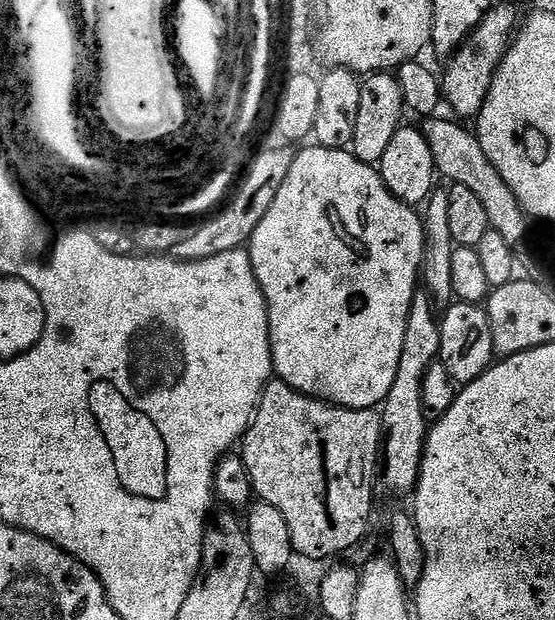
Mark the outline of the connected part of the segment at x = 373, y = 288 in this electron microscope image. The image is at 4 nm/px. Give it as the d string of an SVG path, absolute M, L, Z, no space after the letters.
M312 143L295 154L290 175L278 190L270 211L258 223L246 248L254 267L254 275L260 284L262 295L268 304L268 334L272 348L272 367L275 376L291 389L316 397L341 409L376 409L383 406L390 387L394 387L394 375L398 375L398 359L402 359L402 339L406 335L406 319L410 315L412 300L418 292L424 264L424 223L421 214L413 206L399 199L389 191L380 178L379 168L362 163L347 149L327 149Z

